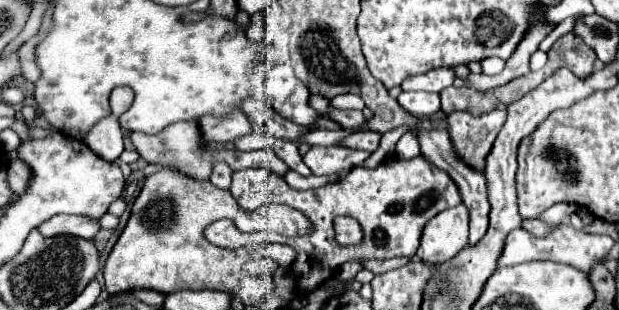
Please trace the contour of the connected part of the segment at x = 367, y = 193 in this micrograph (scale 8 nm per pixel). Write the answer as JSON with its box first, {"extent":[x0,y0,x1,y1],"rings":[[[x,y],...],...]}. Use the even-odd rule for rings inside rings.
{"extent":[231,155,461,293],"rings":[[[419,155],[415,159],[389,157],[389,159],[381,161],[375,169],[355,167],[347,175],[343,175],[337,183],[329,183],[329,185],[323,185],[319,189],[309,189],[309,191],[291,189],[281,177],[277,177],[275,173],[269,173],[269,169],[243,169],[243,171],[233,173],[231,195],[237,199],[239,207],[245,211],[253,211],[265,203],[283,203],[297,211],[303,211],[305,217],[311,221],[309,235],[287,239],[291,244],[289,246],[292,246],[296,251],[296,259],[293,261],[291,271],[295,273],[299,293],[309,293],[309,291],[317,289],[325,279],[333,277],[333,273],[337,271],[339,265],[343,265],[345,261],[355,259],[355,257],[373,257],[373,259],[391,259],[395,255],[413,257],[419,247],[419,239],[421,239],[425,223],[431,217],[435,217],[437,213],[441,213],[449,207],[457,207],[461,203],[461,193],[459,193],[455,181],[449,179],[449,175],[443,169],[429,163],[423,155]],[[337,215],[349,215],[349,217],[357,217],[357,221],[361,221],[361,227],[365,229],[365,241],[361,243],[361,249],[339,249],[339,245],[333,241],[333,219]]]}

